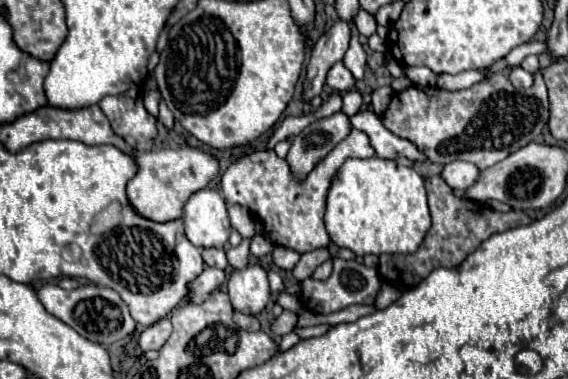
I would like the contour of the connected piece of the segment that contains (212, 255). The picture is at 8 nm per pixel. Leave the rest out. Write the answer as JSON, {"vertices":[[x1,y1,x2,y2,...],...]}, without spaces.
{"vertices":[[202,248,200,250,202,254,202,260,208,264,208,266,216,266,216,268,226,268,226,254,224,250,218,250,218,248]]}

